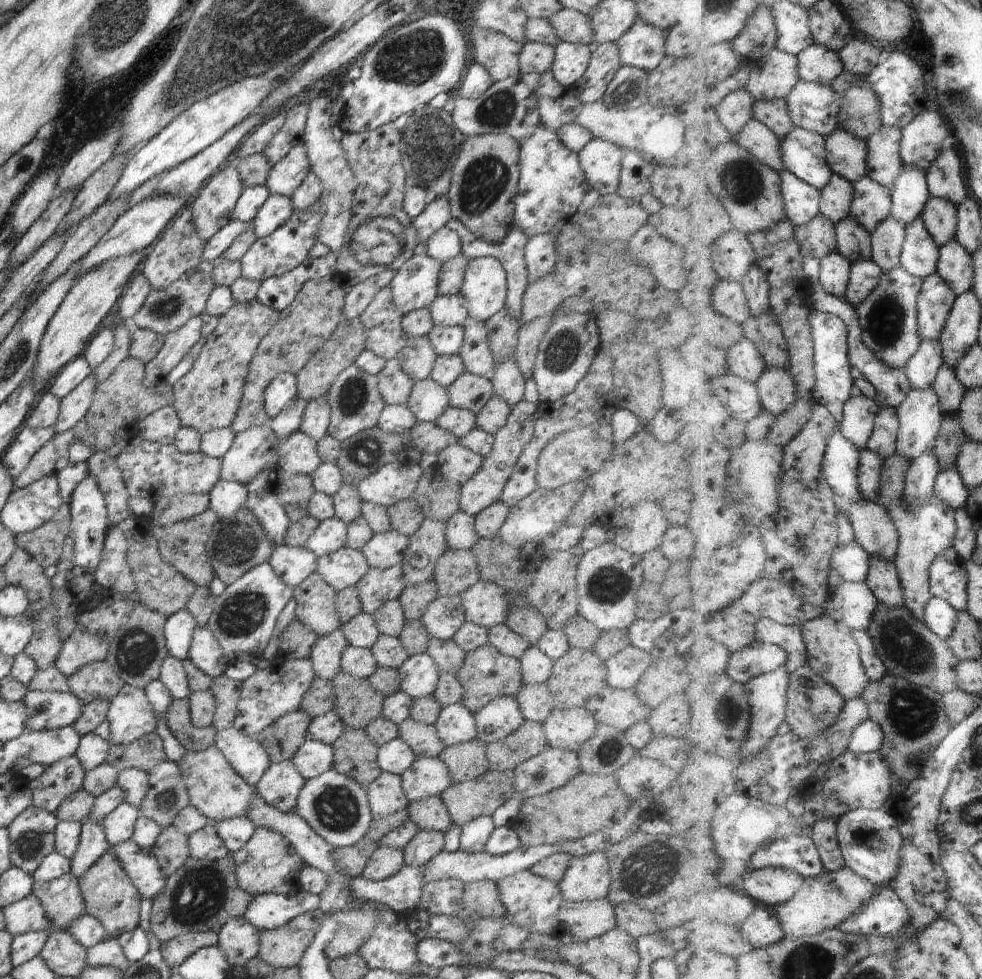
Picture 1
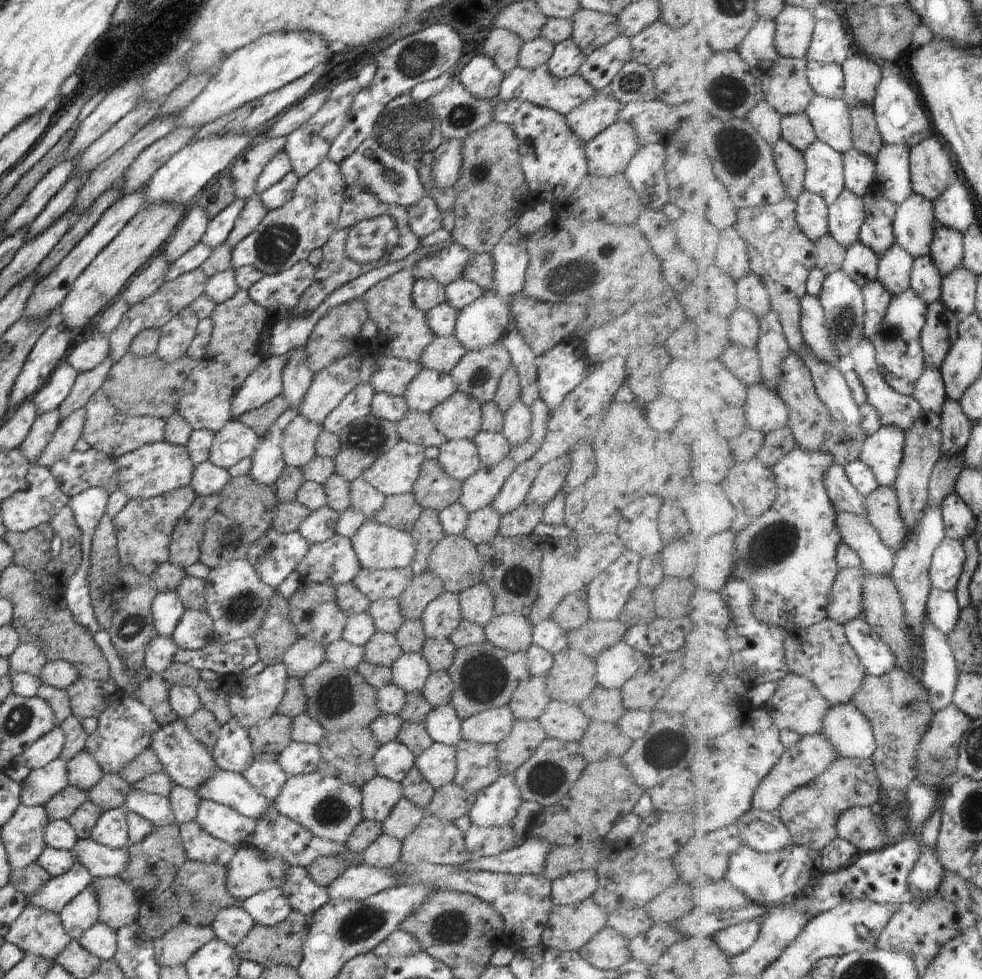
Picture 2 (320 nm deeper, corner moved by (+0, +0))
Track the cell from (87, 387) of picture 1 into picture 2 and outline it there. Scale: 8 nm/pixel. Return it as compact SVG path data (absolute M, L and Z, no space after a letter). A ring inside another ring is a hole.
M52 410L36 418L23 445L19 447L28 462L35 464L36 460L40 459L40 454L45 450L60 424L58 410Z

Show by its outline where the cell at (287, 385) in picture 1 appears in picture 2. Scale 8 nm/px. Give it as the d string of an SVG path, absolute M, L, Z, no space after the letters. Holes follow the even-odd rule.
M288 355L270 356L262 360L262 364L246 378L232 400L233 419L260 408L282 393L282 378L287 358Z

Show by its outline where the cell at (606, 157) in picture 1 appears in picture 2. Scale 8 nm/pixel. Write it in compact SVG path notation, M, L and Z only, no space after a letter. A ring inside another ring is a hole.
M618 120L585 144L588 175L606 177L624 173L628 162L641 148L632 124Z

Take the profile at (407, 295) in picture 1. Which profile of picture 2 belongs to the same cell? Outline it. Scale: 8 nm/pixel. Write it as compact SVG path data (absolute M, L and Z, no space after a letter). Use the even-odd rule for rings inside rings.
M456 243L444 246L440 250L432 250L430 254L426 254L410 266L412 278L415 282L436 280L438 284L446 286L462 277L470 256L473 254L469 250Z

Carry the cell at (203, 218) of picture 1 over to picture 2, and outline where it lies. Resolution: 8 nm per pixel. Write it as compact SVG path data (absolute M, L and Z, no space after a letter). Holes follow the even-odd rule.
M196 206L190 212L186 212L183 220L178 224L171 239L164 248L164 260L170 265L178 261L186 252L201 243L202 236L206 233L210 224L210 218L204 208Z

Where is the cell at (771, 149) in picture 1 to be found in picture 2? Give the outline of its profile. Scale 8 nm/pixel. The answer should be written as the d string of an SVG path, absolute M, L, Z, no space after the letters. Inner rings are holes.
M785 139L780 140L774 147L779 172L784 178L788 194L792 199L798 199L798 196L807 190L804 182L806 182L806 174L808 166L805 158L805 152L800 151L796 146L786 142Z

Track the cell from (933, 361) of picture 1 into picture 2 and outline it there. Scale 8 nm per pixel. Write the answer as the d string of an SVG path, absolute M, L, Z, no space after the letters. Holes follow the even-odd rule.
M926 370L926 376L918 382L916 398L922 400L922 406L926 412L934 412L938 416L944 414L944 404L948 402L946 384L942 378L942 370Z

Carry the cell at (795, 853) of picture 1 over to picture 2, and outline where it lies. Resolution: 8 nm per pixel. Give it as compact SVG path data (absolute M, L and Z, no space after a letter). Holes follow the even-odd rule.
M750 810L742 820L742 838L751 848L764 854L776 854L794 843L790 828L779 816L762 810Z

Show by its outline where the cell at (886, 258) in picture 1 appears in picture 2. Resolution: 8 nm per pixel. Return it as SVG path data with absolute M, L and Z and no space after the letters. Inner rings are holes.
M896 240L896 244L880 257L879 280L892 294L902 294L912 287L915 259Z

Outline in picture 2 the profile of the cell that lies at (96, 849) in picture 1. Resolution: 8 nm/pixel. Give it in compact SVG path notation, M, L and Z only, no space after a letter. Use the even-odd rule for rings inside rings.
M74 860L74 866L58 877L51 877L38 894L27 896L27 904L34 904L38 908L50 910L60 915L60 912L93 882L90 872Z

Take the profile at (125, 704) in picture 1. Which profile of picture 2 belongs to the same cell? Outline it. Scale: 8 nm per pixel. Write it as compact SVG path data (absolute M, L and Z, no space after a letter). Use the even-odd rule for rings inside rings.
M124 694L100 714L97 722L98 728L89 736L85 750L94 756L94 760L102 768L102 773L120 772L128 762L132 762L146 748L151 747L154 732L161 728L152 712L142 702Z

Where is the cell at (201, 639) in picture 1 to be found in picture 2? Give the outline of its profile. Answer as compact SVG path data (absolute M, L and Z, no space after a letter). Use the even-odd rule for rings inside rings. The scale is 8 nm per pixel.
M185 610L171 640L177 648L196 651L214 643L212 620L204 610Z

